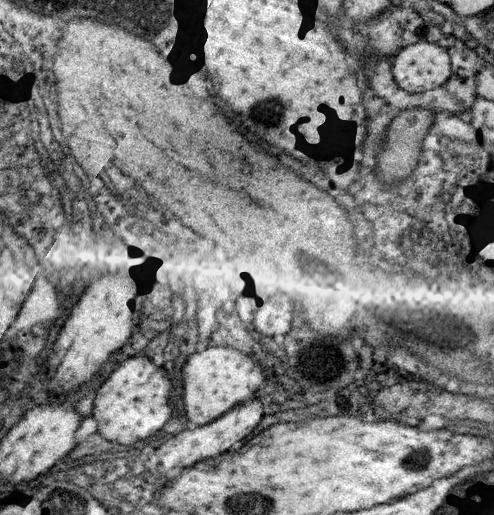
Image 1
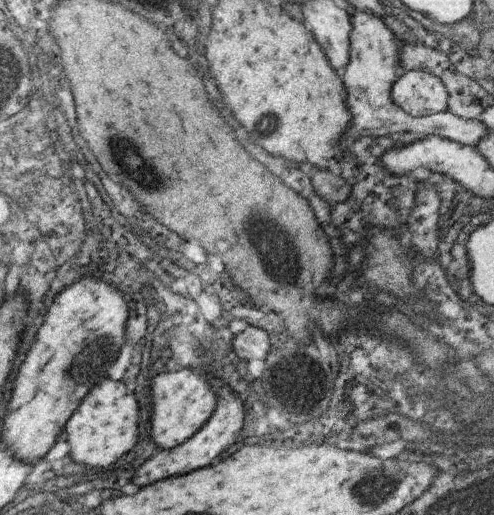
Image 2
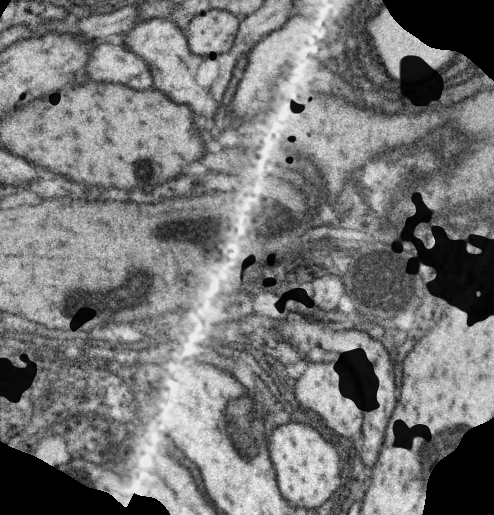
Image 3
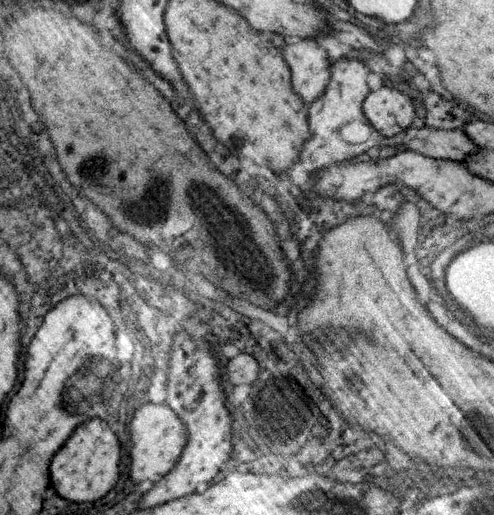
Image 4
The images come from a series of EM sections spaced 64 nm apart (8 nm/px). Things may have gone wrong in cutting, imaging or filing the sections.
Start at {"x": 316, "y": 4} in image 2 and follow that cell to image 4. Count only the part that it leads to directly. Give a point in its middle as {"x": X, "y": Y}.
{"x": 309, "y": 69}

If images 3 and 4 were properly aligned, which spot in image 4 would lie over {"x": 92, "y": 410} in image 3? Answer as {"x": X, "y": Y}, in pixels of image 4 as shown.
{"x": 19, "y": 255}

